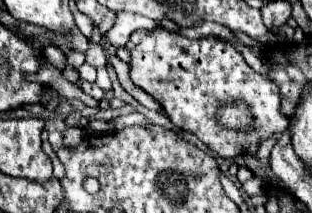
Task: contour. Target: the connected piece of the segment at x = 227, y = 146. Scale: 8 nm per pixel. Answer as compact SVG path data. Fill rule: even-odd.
M156 27L152 31L134 31L126 43L126 49L130 51L132 83L150 93L178 129L194 133L222 159L254 155L264 139L284 133L288 127L288 119L280 113L278 87L268 77L256 73L244 57L222 39L188 39L166 31L164 27ZM234 101L246 103L254 115L246 133L228 129L218 121L218 107Z

